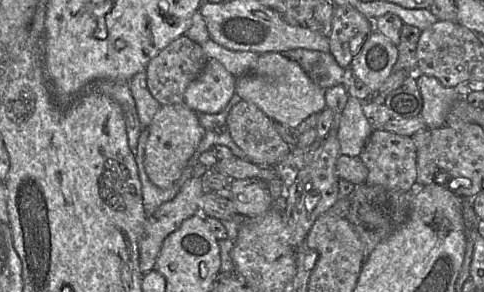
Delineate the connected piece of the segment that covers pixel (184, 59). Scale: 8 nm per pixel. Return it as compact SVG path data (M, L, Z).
M186 35L175 39L161 50L146 68L147 87L151 95L161 106L184 103L186 89L201 74L208 59L201 45Z

